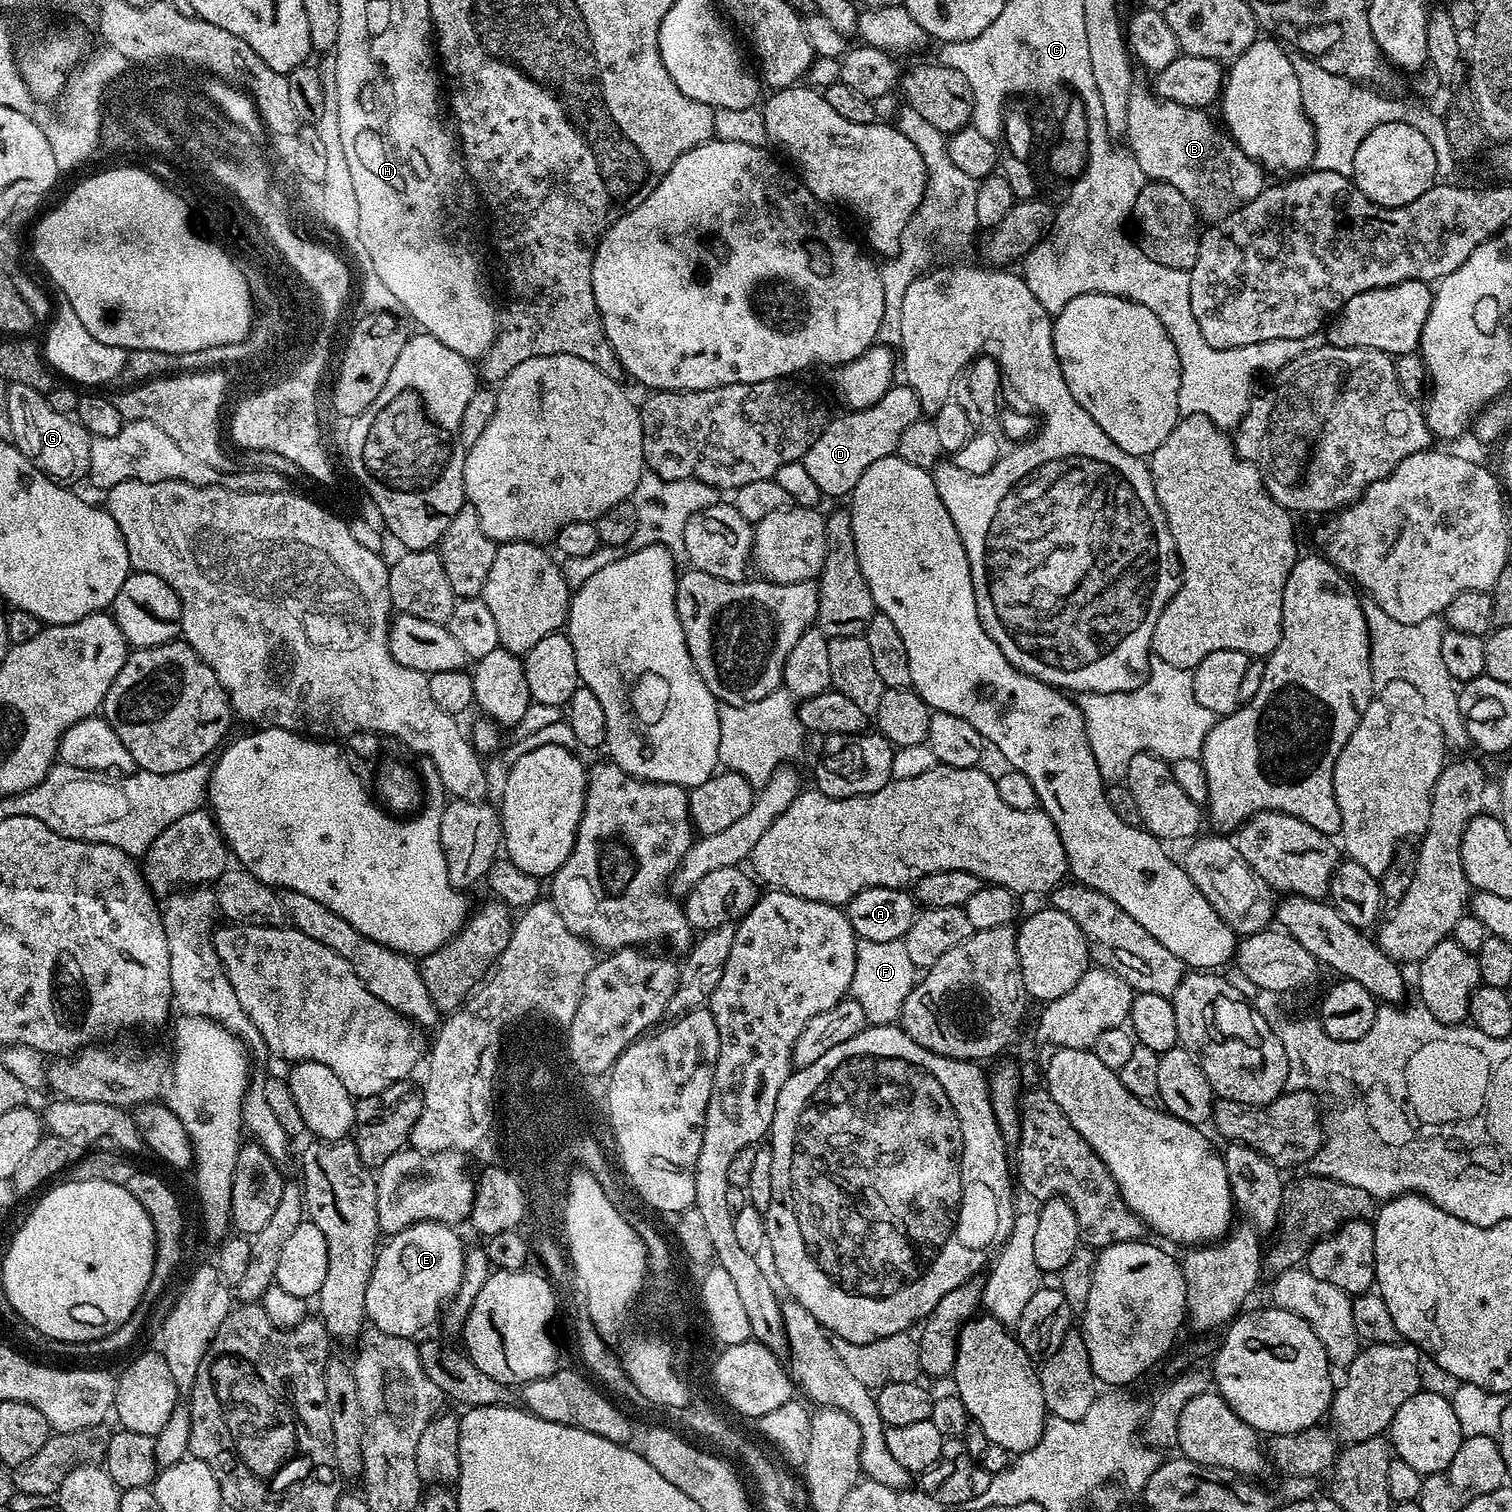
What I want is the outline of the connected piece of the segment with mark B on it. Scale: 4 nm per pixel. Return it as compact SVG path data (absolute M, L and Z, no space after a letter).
M1133 87L1126 144L1135 167L1148 180L1165 180L1188 200L1201 221L1215 222L1258 198L1266 186L1266 172L1208 114L1203 108L1187 108L1173 100L1163 100L1155 91Z

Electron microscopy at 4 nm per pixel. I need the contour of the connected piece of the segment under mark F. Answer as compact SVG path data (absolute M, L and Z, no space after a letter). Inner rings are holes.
M860 940L856 945L856 965L850 989L851 999L862 1006L865 1021L872 1026L888 1026L899 1021L906 998L918 983L918 970L910 962L903 942L870 942Z

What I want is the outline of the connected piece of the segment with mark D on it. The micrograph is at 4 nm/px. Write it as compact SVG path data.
M900 382L888 389L874 406L845 411L845 416L829 419L824 432L808 448L802 458L810 478L818 482L821 493L828 496L847 497L854 490L858 478L874 462L896 452L902 430L921 419L920 399L907 383Z

